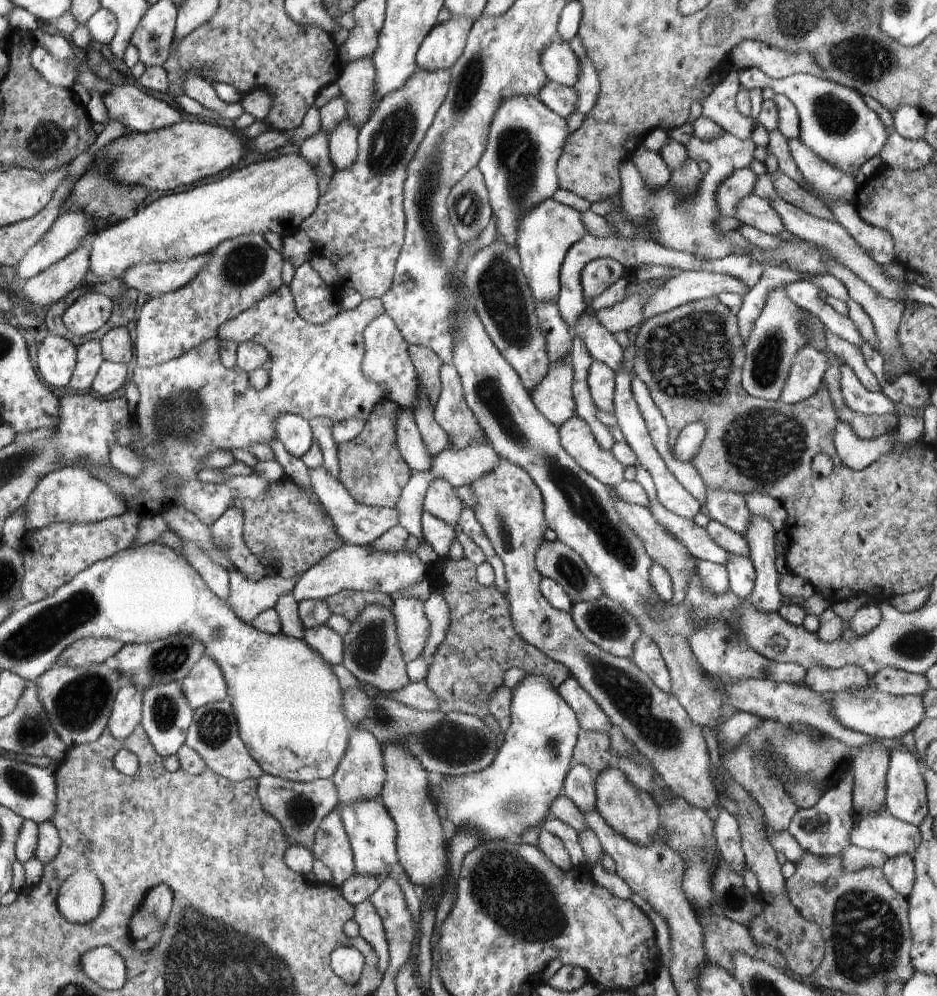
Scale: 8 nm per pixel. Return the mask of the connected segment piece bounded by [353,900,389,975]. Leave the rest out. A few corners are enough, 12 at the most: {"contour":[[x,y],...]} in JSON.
{"contour":[[370,900],[355,905],[359,936],[388,968],[389,950],[380,916]]}

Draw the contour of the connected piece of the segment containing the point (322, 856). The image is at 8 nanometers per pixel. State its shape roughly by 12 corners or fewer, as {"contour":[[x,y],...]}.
{"contour":[[336,810],[314,834],[311,853],[338,888],[355,874],[351,844]]}

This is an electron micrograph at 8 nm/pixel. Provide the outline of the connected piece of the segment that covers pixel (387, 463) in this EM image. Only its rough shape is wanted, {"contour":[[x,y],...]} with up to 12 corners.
{"contour":[[382,401],[335,444],[338,480],[360,504],[396,506],[412,476],[398,405]]}

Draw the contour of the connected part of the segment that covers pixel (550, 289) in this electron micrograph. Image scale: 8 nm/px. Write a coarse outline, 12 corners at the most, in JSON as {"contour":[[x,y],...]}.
{"contour":[[552,199],[518,218],[517,251],[535,304],[558,304],[582,213]]}

